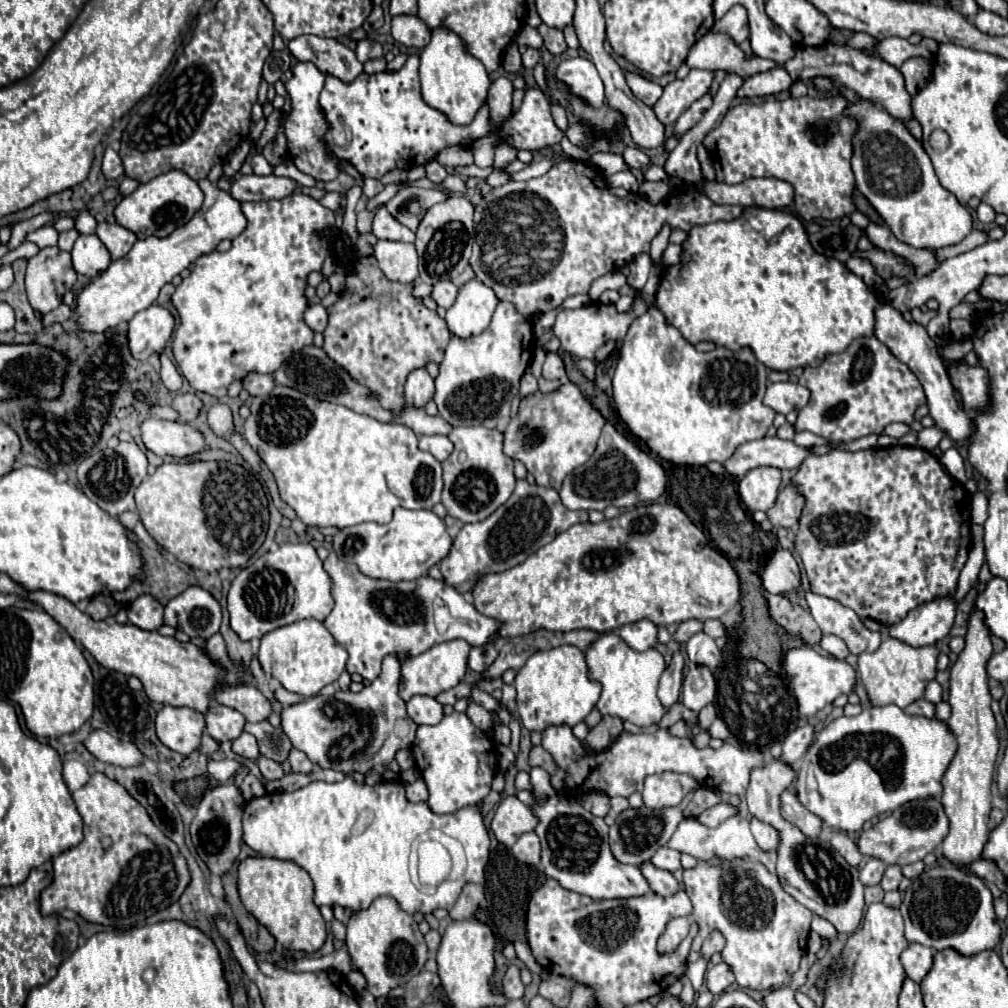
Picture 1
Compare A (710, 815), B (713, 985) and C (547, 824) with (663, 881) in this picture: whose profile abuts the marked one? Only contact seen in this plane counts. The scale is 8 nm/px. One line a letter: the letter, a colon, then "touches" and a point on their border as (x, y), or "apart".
A: apart
B: apart
C: touches (645, 878)

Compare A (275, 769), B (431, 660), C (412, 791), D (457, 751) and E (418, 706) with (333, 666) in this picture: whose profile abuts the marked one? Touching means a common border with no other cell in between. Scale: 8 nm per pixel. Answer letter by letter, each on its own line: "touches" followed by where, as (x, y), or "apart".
A: apart
B: apart
C: apart
D: apart
E: apart

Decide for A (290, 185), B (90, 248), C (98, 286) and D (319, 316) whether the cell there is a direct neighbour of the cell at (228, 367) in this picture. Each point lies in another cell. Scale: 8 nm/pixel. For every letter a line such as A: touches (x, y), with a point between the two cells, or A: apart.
A: touches (270, 199)
B: apart
C: touches (246, 222)
D: touches (303, 318)

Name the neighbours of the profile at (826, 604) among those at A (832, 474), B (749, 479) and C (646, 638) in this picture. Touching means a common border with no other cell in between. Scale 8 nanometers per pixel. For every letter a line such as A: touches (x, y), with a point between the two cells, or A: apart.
A: touches (839, 603)
B: apart
C: apart

